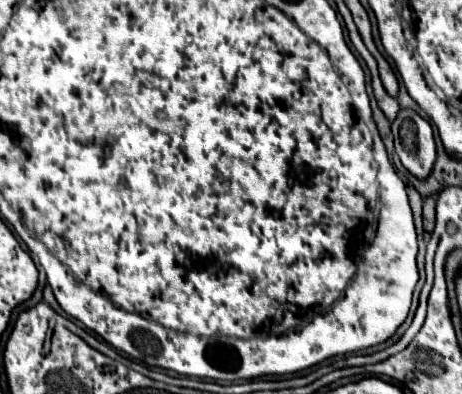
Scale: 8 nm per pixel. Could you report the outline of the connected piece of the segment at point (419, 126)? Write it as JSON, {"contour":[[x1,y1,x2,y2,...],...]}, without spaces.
{"contour":[[399,110,391,128,395,152,401,164,415,178,427,180,435,164,435,142,431,124,411,110]]}

